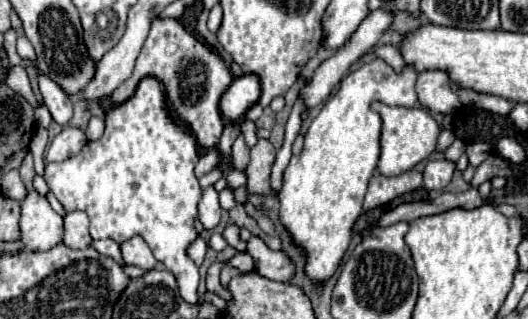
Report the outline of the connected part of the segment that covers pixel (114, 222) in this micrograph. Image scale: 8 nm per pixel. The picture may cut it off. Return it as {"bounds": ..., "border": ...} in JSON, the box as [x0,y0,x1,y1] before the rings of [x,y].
{"bounds":[45,77,203,303],"border":[[[145,77],[131,99],[107,113],[103,137],[97,141],[89,141],[79,155],[63,163],[49,163],[45,167],[45,181],[67,213],[85,211],[89,215],[89,231],[93,239],[109,237],[117,243],[123,243],[135,235],[141,235],[151,247],[155,259],[161,261],[175,275],[181,297],[187,303],[197,303],[199,271],[185,253],[189,243],[197,237],[193,221],[197,217],[199,197],[203,195],[199,179],[193,173],[197,161],[199,147],[195,137],[187,129],[181,129],[181,125],[177,125],[169,115],[161,83],[153,77]]]}

